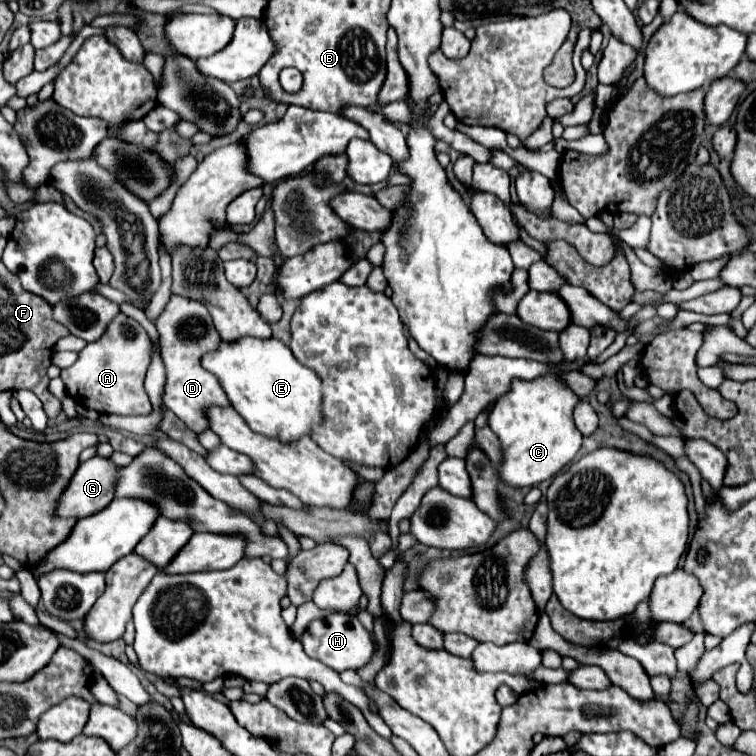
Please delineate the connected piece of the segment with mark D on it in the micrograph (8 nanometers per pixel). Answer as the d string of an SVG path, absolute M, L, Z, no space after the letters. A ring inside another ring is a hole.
M173 293L165 311L155 321L155 327L161 335L161 357L167 369L163 403L191 431L203 433L209 429L209 417L205 417L205 409L229 407L225 393L221 393L221 385L217 385L213 373L201 365L201 357L221 345L221 337L213 325L213 319L209 317L209 309L205 309L201 301L189 301L187 297L177 297Z

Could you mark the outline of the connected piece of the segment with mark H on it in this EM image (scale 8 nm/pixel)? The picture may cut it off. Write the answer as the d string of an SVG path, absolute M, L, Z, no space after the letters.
M329 613L327 617L313 621L307 627L301 643L309 657L329 665L335 671L359 669L371 661L371 655L375 651L371 633L361 625L361 621L355 615L347 615L347 613Z

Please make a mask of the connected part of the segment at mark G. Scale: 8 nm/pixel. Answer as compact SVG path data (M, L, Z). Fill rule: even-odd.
M93 457L77 467L77 473L71 477L69 485L63 489L57 505L55 505L55 517L73 517L83 519L89 517L101 509L105 509L113 501L113 483L117 477L117 467L111 463L111 459L105 457Z

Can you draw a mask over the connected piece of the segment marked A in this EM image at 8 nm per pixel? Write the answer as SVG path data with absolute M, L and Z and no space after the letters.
M119 313L109 323L107 333L99 341L87 343L85 349L79 351L79 359L61 371L61 379L67 385L67 393L87 409L113 415L145 415L151 411L151 403L143 387L151 355L153 343L147 331L135 319Z

